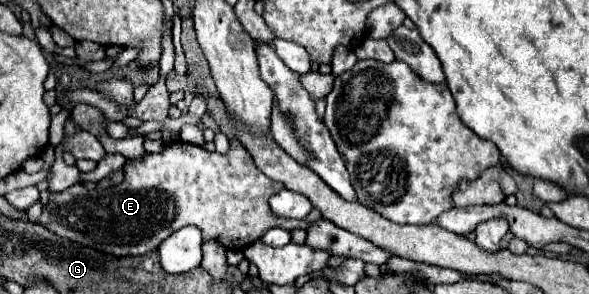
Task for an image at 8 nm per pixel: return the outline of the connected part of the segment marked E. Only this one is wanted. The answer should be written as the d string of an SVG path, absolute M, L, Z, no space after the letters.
M230 138L230 150L226 154L208 152L202 146L188 144L188 142L168 142L164 150L158 154L144 154L142 158L132 158L124 166L124 182L120 186L112 186L108 190L86 190L82 184L74 184L64 192L50 194L50 202L44 206L40 218L36 220L42 226L48 226L54 234L60 234L72 242L80 242L86 246L102 248L102 252L114 256L138 256L150 250L156 250L160 242L166 238L168 232L176 232L188 224L194 224L202 230L204 240L216 238L222 246L232 250L244 250L252 242L260 240L268 230L282 228L282 230L308 230L312 222L306 220L290 220L280 218L270 210L268 200L278 194L284 184L274 182L264 176L256 166L252 156L246 148L236 140Z

